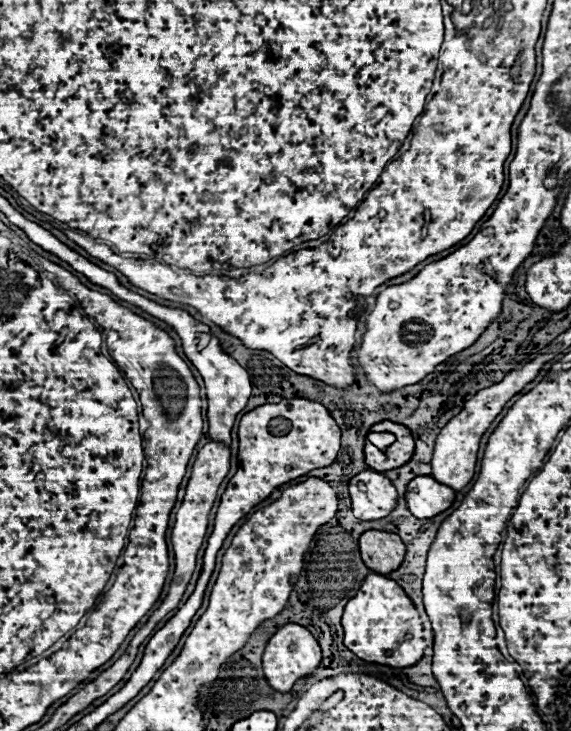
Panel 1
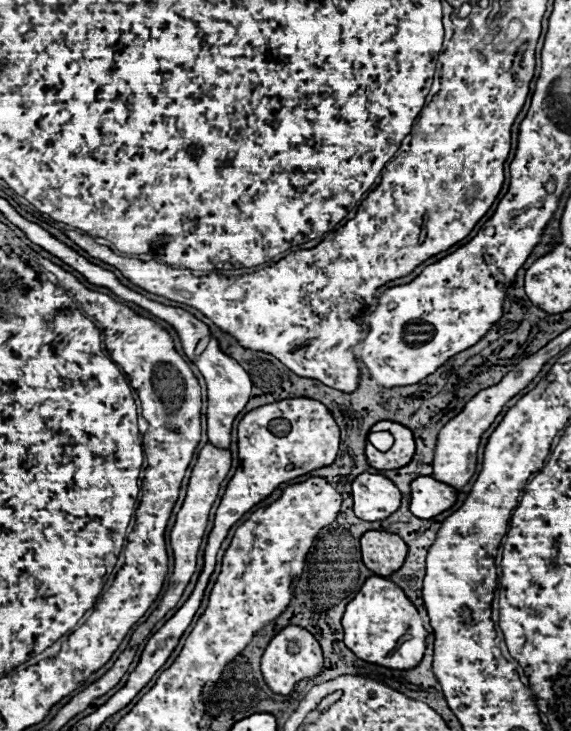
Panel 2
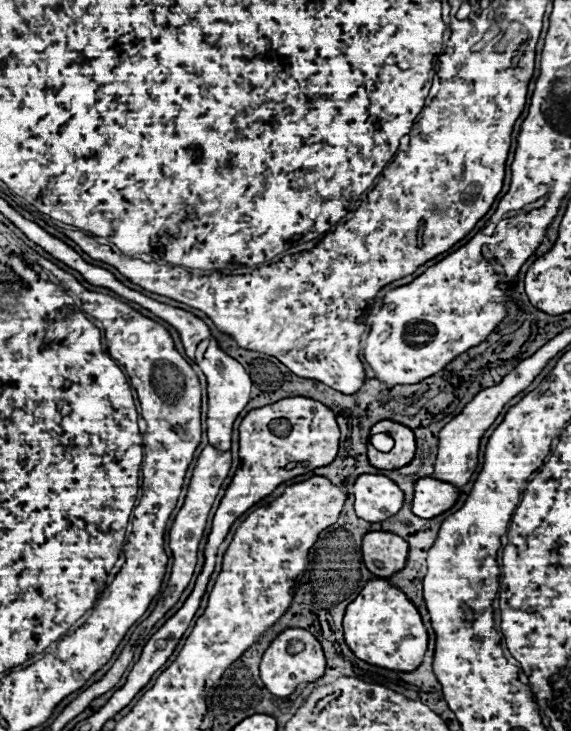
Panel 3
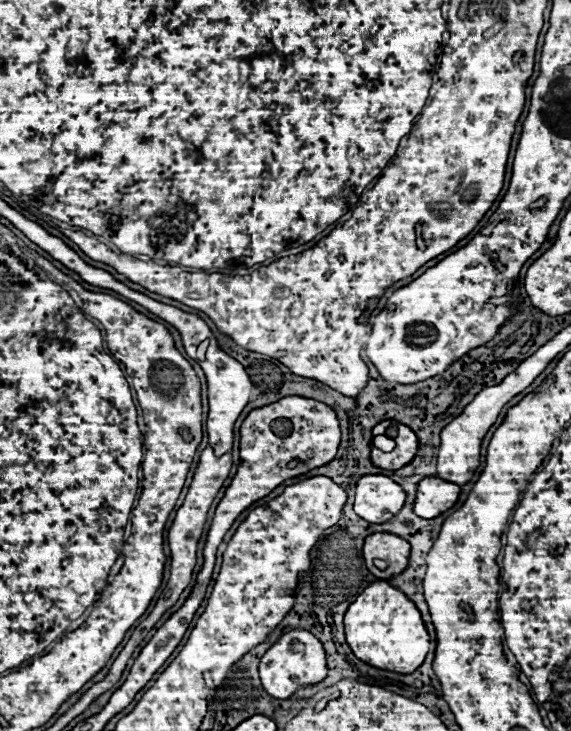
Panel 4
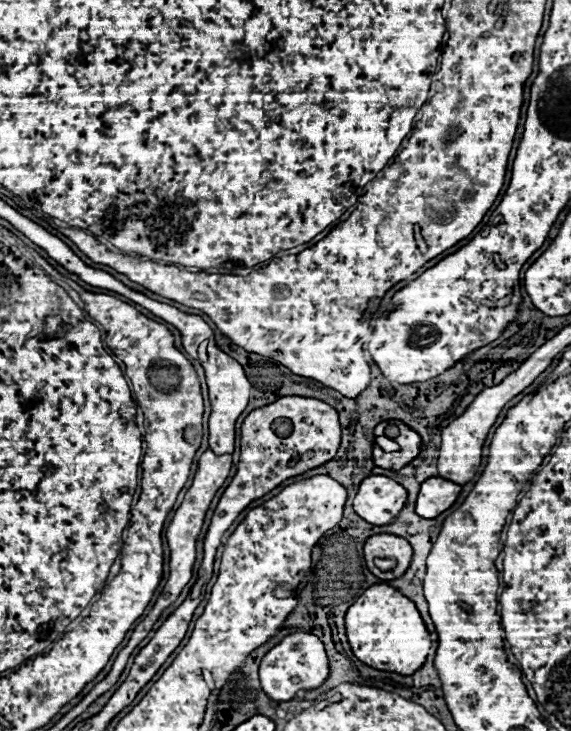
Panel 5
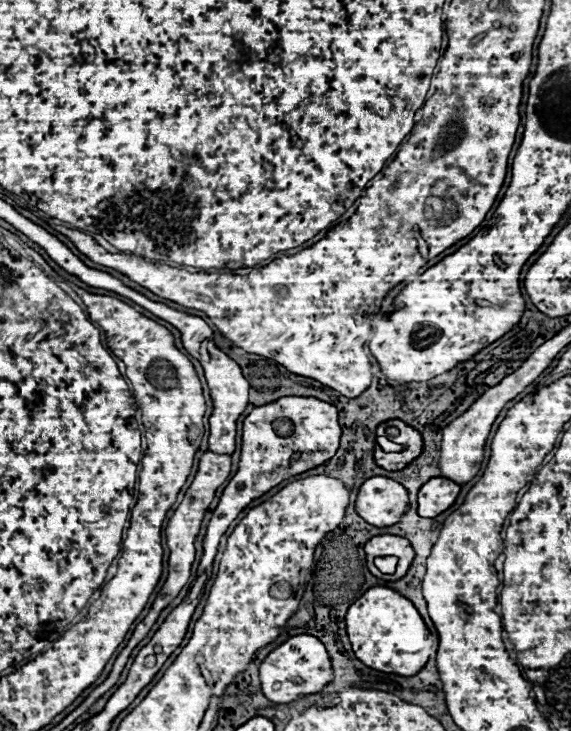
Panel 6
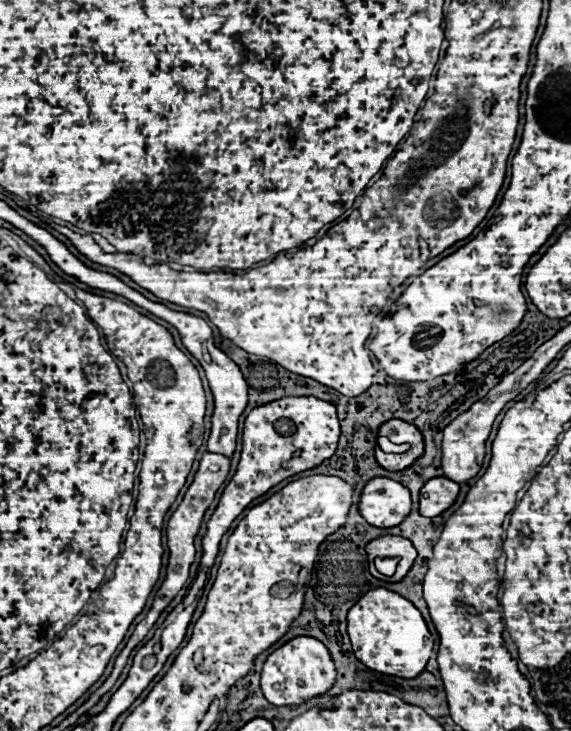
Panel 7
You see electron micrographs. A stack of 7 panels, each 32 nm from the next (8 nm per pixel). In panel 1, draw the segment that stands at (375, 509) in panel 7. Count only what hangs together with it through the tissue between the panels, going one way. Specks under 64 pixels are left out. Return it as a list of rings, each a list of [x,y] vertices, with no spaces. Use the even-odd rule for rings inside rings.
[[[364,470],[350,480],[352,510],[360,520],[380,520],[390,514],[398,504],[394,484],[380,472]]]

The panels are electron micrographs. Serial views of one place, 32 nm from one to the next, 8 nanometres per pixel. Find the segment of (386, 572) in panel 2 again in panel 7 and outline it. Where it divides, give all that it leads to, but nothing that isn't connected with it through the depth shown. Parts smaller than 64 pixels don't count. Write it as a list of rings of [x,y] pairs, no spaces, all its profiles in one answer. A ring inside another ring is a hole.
[[[380,536],[380,538],[374,538],[368,546],[366,546],[366,552],[368,552],[368,560],[370,560],[370,572],[384,580],[384,582],[400,582],[406,578],[406,574],[410,572],[414,560],[416,560],[416,550],[412,546],[410,540],[402,538],[402,536]],[[374,558],[400,558],[398,562],[398,570],[394,576],[384,576],[380,574],[372,560]]]

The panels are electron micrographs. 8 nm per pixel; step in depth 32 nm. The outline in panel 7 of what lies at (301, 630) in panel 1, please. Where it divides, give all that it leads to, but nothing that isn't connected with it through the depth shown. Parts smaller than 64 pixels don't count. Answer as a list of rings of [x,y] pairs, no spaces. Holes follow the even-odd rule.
[[[298,636],[272,652],[262,666],[262,692],[274,706],[298,706],[326,694],[336,682],[336,666],[326,646],[310,636]]]

